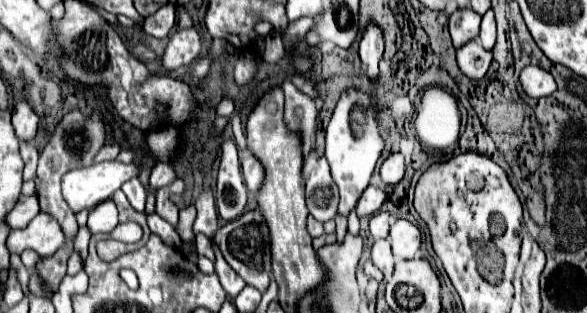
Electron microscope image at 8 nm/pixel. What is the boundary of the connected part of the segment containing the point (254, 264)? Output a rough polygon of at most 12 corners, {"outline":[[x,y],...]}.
{"outline":[[258,209],[216,231],[228,265],[270,285],[268,227]]}

